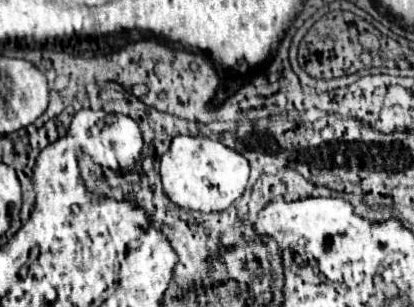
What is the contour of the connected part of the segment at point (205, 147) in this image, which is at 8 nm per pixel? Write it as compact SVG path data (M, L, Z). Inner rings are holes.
M177 136L168 152L160 158L164 192L173 204L201 212L221 212L229 208L245 190L249 180L247 160L219 140L205 136Z

